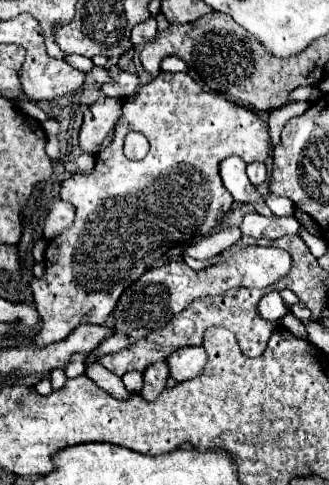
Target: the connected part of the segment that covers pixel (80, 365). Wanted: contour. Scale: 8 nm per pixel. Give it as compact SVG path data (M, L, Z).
M74 354L72 360L66 364L64 372L68 378L76 378L76 376L84 374L86 372L86 354Z

